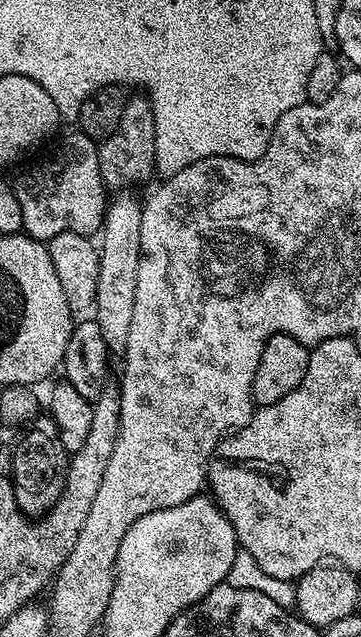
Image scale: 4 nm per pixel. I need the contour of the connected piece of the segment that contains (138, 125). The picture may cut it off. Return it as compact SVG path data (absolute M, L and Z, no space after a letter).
M128 96L125 111L121 111L121 123L109 139L98 142L99 170L103 184L111 191L131 191L134 185L147 181L156 172L157 127L153 119L153 107L146 96Z

